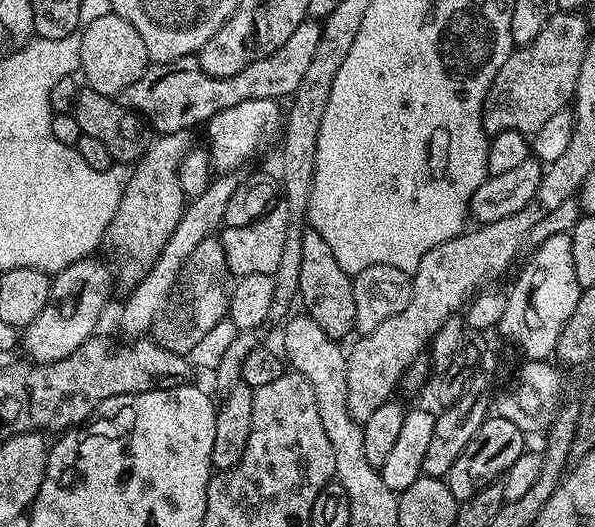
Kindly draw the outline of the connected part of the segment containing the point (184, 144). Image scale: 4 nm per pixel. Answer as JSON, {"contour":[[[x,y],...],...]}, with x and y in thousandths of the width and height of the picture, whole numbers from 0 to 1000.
{"contour":[[[314,247],[267,256],[220,321],[187,435],[202,450],[203,471],[229,497],[261,497],[272,471],[279,471],[279,455],[292,448],[292,433],[299,433],[306,417],[313,378],[299,349],[299,323],[304,304],[318,290],[323,258]]]}

